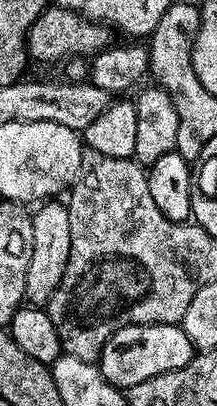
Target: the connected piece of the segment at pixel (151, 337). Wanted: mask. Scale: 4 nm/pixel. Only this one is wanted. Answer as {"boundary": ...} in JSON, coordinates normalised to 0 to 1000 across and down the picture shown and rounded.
{"boundary":[[[728,793],[682,803],[581,803],[521,818],[456,872],[447,899],[502,946],[581,956],[650,946],[650,936],[742,926],[742,916],[853,906],[853,897],[871,897],[903,869],[899,850],[871,828],[853,828],[839,800]]]}

